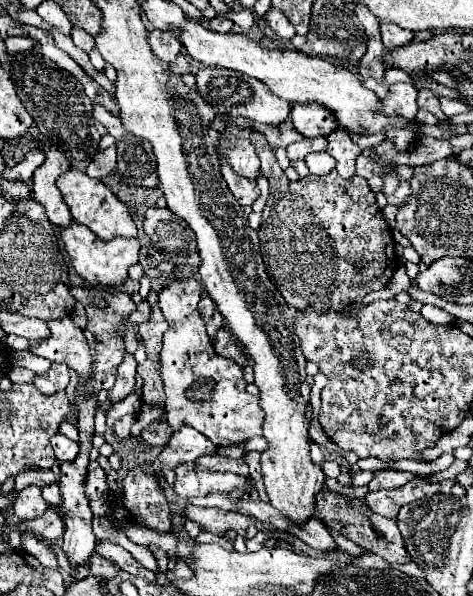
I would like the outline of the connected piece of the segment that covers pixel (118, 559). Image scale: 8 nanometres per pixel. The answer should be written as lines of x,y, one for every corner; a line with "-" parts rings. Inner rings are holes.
98,540
96,544
96,554
100,554
104,560
108,560
110,564
118,566
120,570
132,574
132,576
142,576
146,580
156,580
156,574
152,570
146,570
142,564
138,564
128,550
124,550
122,546
108,542
108,540

